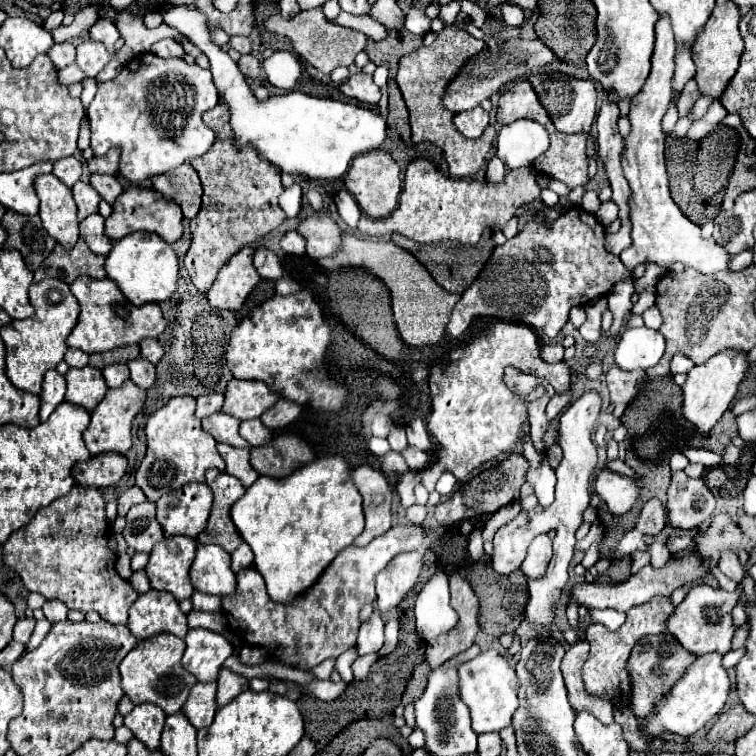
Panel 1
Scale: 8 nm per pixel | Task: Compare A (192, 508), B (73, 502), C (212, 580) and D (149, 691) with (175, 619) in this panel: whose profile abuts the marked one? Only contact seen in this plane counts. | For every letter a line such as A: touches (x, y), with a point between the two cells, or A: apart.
A: apart
B: touches (129, 609)
C: apart
D: touches (163, 632)

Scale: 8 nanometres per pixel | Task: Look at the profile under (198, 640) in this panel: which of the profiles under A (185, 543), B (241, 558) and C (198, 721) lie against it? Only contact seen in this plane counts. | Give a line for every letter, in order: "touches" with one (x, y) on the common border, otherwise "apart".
A: apart
B: apart
C: touches (206, 682)

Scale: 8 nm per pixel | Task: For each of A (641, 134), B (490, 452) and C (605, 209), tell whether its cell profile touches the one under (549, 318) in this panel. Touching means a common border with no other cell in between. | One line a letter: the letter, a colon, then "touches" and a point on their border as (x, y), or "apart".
A: touches (623, 263)
B: touches (518, 322)
C: touches (598, 222)

